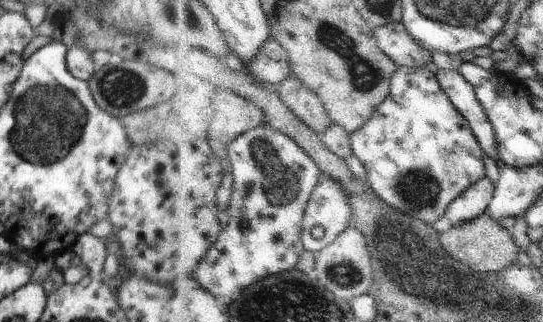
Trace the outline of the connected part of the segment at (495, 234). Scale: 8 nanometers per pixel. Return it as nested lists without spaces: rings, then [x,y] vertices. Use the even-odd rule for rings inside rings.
[[[486,213],[480,219],[474,219],[468,225],[462,227],[453,227],[452,229],[442,232],[442,244],[449,253],[452,253],[458,261],[470,263],[476,271],[504,271],[511,265],[519,261],[525,261],[524,251],[520,250],[514,240],[512,229],[506,229],[496,221],[494,217]]]

